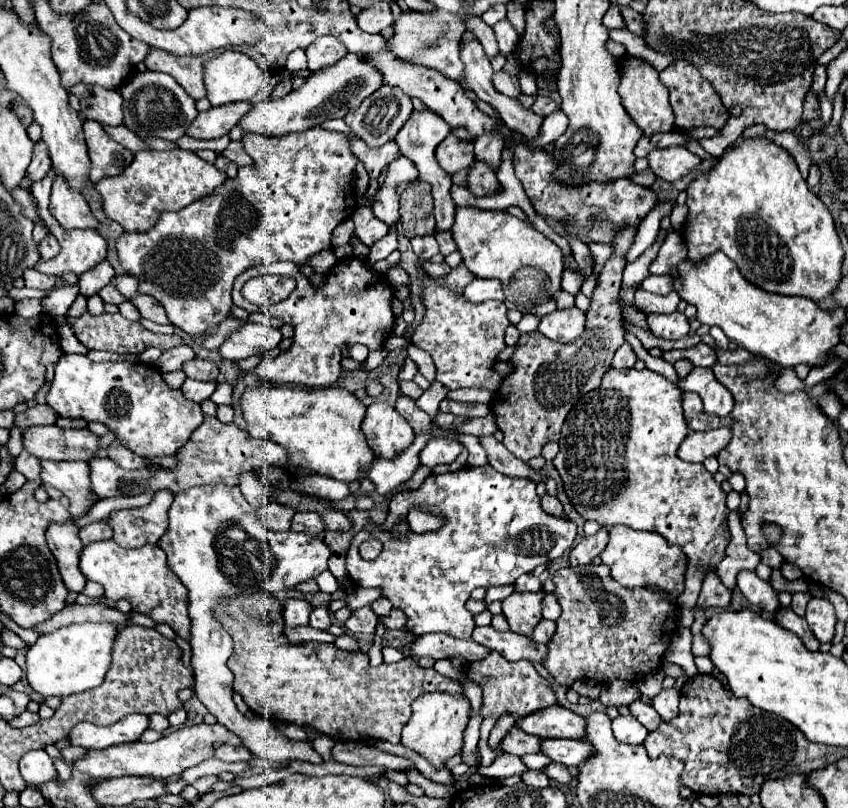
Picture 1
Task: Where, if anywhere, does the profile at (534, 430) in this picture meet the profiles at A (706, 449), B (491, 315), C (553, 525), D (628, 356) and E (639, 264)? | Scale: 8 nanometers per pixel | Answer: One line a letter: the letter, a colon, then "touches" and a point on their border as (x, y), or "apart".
A: apart
B: touches (498, 385)
C: apart
D: touches (615, 352)
E: touches (622, 275)

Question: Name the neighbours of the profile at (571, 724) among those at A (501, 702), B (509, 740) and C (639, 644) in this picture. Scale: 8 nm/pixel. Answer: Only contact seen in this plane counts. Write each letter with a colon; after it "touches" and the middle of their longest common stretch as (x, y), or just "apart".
A: touches (536, 711)
B: touches (528, 732)
C: apart

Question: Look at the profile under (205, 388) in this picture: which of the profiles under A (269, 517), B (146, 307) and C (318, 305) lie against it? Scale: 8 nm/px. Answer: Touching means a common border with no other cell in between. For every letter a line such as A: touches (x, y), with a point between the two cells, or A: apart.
A: apart
B: apart
C: apart

